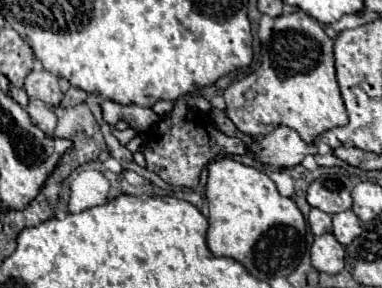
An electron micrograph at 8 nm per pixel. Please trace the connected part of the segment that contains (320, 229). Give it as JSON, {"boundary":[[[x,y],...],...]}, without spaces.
{"boundary":[[[310,208],[308,224],[310,224],[310,230],[312,230],[314,236],[332,232],[332,216],[326,214],[326,212],[322,212],[322,210],[318,210],[318,208]]]}

